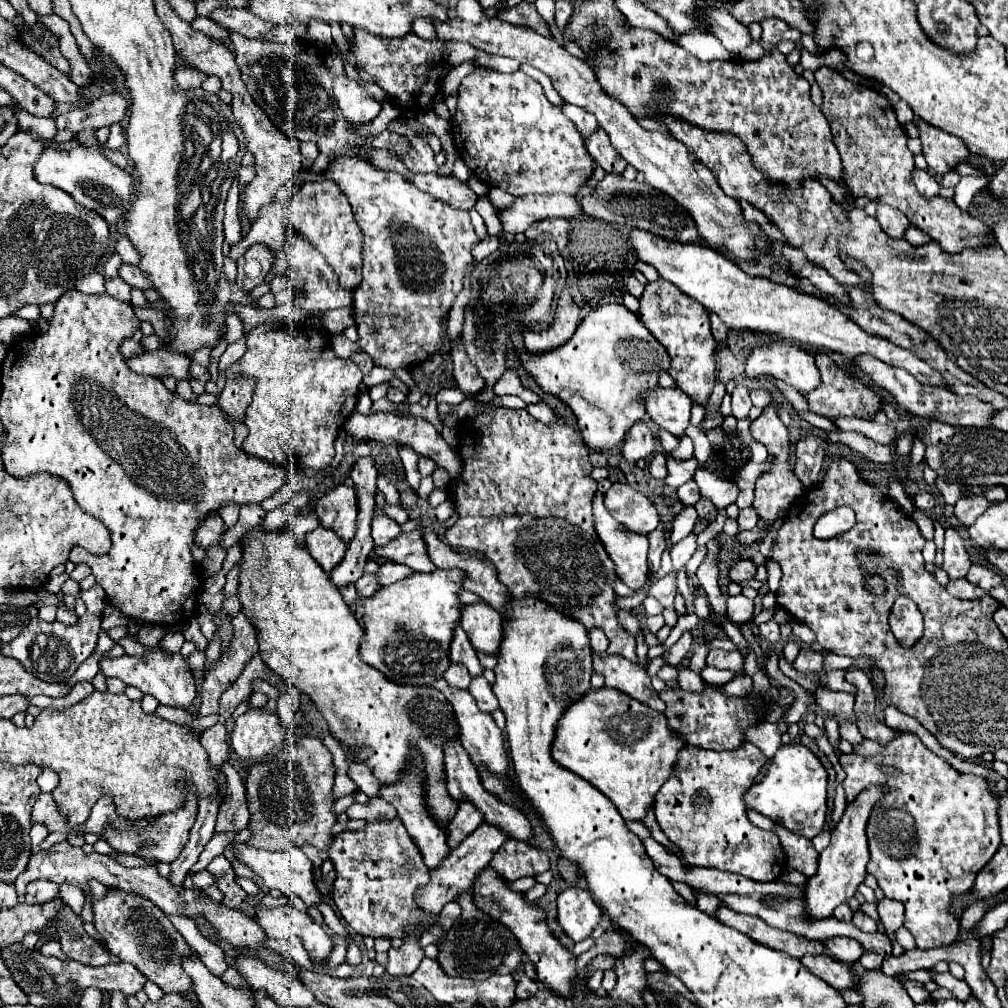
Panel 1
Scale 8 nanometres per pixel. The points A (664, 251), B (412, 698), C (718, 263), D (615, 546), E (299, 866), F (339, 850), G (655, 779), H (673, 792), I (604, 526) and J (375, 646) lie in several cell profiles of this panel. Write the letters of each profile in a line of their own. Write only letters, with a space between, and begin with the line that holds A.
A C
B
D I
E
F
G
H
J

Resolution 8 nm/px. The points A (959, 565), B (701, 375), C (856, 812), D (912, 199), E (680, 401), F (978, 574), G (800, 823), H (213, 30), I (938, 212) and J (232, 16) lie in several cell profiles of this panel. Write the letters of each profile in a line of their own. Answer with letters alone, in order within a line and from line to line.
A
B
C
D I
E
F
G
H
J

